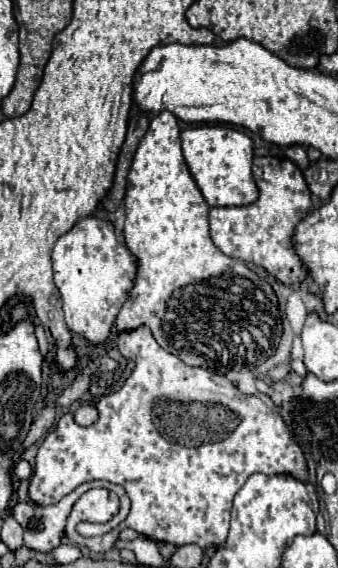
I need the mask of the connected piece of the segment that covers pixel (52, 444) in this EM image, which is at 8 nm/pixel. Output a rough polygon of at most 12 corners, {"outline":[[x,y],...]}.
{"outline":[[122,332],[96,424],[60,418],[40,506],[124,486],[132,528],[220,548],[248,476],[310,482],[280,412]]}

